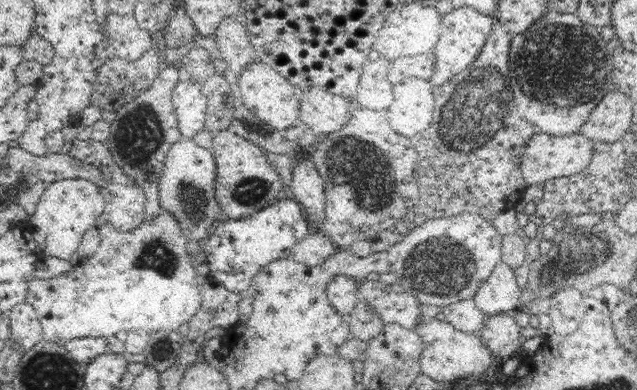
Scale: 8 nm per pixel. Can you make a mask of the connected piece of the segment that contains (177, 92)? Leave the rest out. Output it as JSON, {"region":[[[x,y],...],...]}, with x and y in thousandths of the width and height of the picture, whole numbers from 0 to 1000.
{"region":[[[281,210],[272,223],[279,331],[286,354],[301,356],[323,326],[320,310],[325,256],[309,221],[297,221],[294,210]]]}

